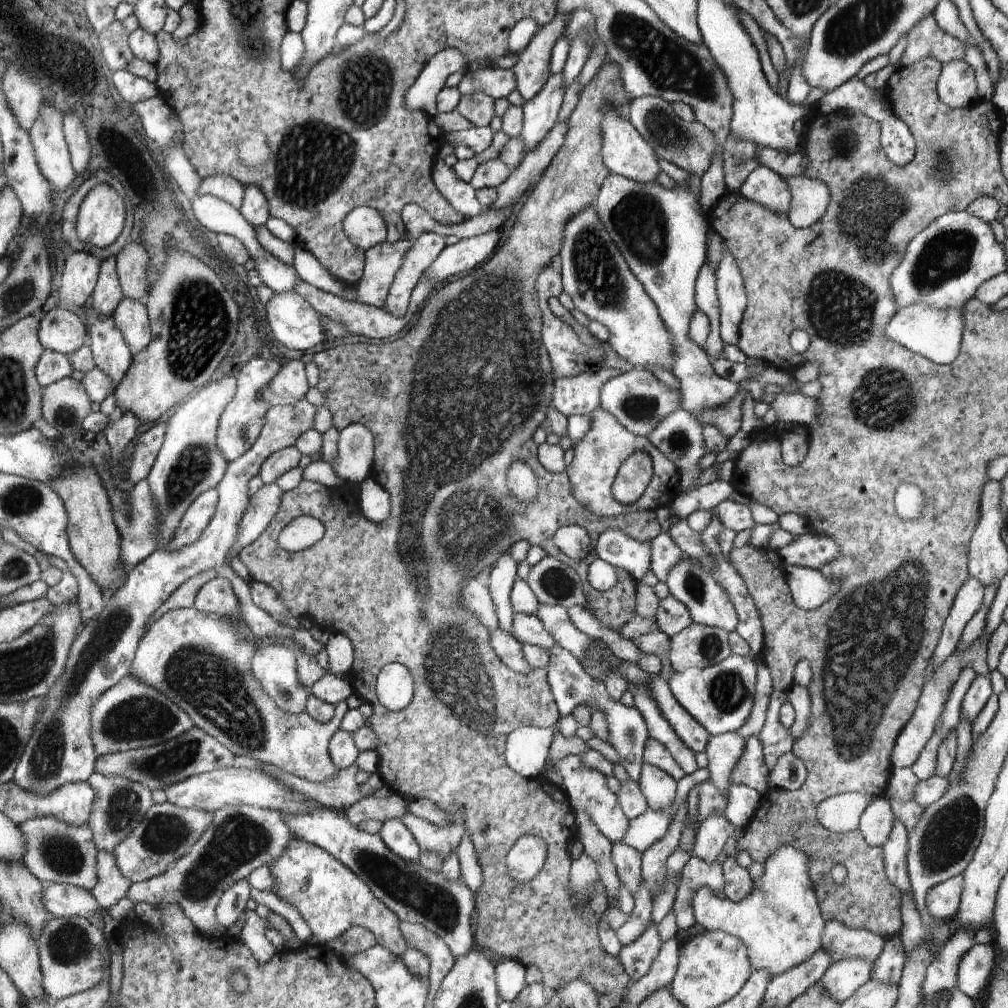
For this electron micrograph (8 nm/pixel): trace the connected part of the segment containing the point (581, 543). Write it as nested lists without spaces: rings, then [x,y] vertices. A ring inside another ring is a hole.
[[[578,525],[558,528],[552,536],[552,542],[562,554],[576,562],[586,560],[594,547],[587,530]]]

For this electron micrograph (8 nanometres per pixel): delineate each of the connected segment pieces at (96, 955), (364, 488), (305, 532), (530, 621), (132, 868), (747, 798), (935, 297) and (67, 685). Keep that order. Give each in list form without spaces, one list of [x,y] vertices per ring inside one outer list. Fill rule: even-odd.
[[[54,917],[44,924],[38,941],[39,962],[42,986],[52,1001],[92,990],[102,982],[104,976],[110,976],[110,962],[106,962],[104,956],[106,943],[102,931],[84,918]]]
[[[371,477],[359,484],[357,500],[360,512],[367,520],[379,524],[388,518],[391,510],[388,492]]]
[[[300,515],[280,532],[277,544],[288,552],[296,553],[318,543],[324,534],[324,526],[316,518]]]
[[[512,612],[512,636],[521,644],[536,645],[547,651],[557,646],[552,634],[548,634],[544,624],[534,614]]]
[[[170,802],[153,804],[136,826],[134,832],[114,848],[116,866],[124,878],[137,883],[164,874],[178,858],[186,856],[192,846],[202,838],[204,830],[212,822],[212,814],[204,808],[181,808]]]
[[[731,786],[728,791],[728,804],[724,816],[734,830],[745,830],[758,810],[761,794],[748,786]]]
[[[967,211],[948,212],[932,222],[910,242],[903,262],[900,262],[900,265],[891,273],[891,290],[897,303],[895,314],[915,303],[923,303],[938,309],[962,308],[966,306],[966,302],[972,300],[977,289],[986,280],[1004,272],[1007,272],[1005,248],[996,241],[990,223]]]
[[[305,399],[294,405],[270,407],[256,443],[241,458],[228,463],[227,472],[216,487],[219,497],[216,511],[198,540],[192,542],[190,546],[172,552],[154,551],[133,569],[129,569],[124,586],[108,595],[102,612],[96,618],[92,618],[84,626],[84,630],[74,637],[64,672],[46,694],[40,716],[36,718],[36,724],[32,728],[32,736],[17,762],[12,778],[16,786],[36,796],[46,796],[68,782],[86,782],[95,773],[94,766],[98,755],[90,738],[92,706],[106,690],[110,690],[131,672],[135,652],[150,616],[181,584],[190,580],[190,577],[198,576],[202,570],[214,570],[217,576],[224,577],[230,582],[240,602],[242,618],[245,618],[248,628],[260,640],[264,640],[266,636],[292,638],[311,655],[326,650],[327,646],[314,640],[308,630],[282,626],[270,614],[260,610],[252,602],[249,584],[246,584],[246,580],[242,580],[240,576],[236,576],[231,566],[224,562],[228,550],[236,543],[239,523],[249,504],[248,482],[260,473],[262,464],[272,454],[295,447],[298,438],[304,432],[313,429],[315,412],[316,406]]]

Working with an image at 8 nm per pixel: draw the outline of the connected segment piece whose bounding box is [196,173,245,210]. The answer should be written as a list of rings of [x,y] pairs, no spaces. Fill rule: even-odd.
[[[216,173],[202,179],[196,192],[197,197],[213,195],[228,202],[228,204],[232,204],[238,210],[242,205],[244,194],[245,187],[224,173]]]

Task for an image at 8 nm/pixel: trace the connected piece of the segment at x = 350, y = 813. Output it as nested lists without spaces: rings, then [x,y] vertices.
[[[393,792],[388,798],[378,796],[358,800],[354,806],[345,810],[347,821],[355,827],[366,820],[386,820],[394,817],[402,818],[408,814],[410,799],[404,798],[399,792]]]

